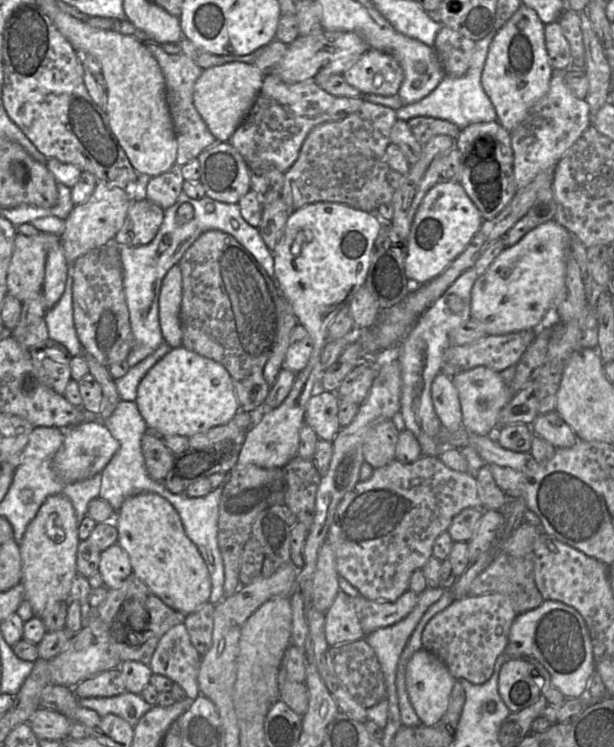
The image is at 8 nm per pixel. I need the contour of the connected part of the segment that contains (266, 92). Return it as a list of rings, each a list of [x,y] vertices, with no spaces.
[[[276,73],[264,76],[261,90],[244,121],[229,139],[250,169],[274,166],[285,173],[299,156],[310,131],[319,124],[339,121],[356,112],[362,97],[338,97],[325,92],[315,81],[284,82]]]

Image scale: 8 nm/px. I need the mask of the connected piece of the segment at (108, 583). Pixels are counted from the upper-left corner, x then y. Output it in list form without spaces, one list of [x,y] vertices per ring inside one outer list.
[[[113,544],[101,551],[98,573],[107,589],[121,587],[122,583],[132,574],[128,554],[119,544]]]

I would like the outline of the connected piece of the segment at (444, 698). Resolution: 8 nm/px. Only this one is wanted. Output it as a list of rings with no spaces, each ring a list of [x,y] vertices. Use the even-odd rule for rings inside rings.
[[[422,648],[415,652],[406,668],[406,687],[411,703],[425,726],[436,725],[448,709],[450,695],[456,679],[445,663],[430,651]]]

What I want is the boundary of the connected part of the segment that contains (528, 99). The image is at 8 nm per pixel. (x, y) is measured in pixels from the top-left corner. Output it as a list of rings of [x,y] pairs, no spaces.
[[[521,4],[490,44],[481,83],[496,110],[497,121],[509,132],[527,117],[550,87],[553,68],[545,46],[544,25],[533,9]]]

